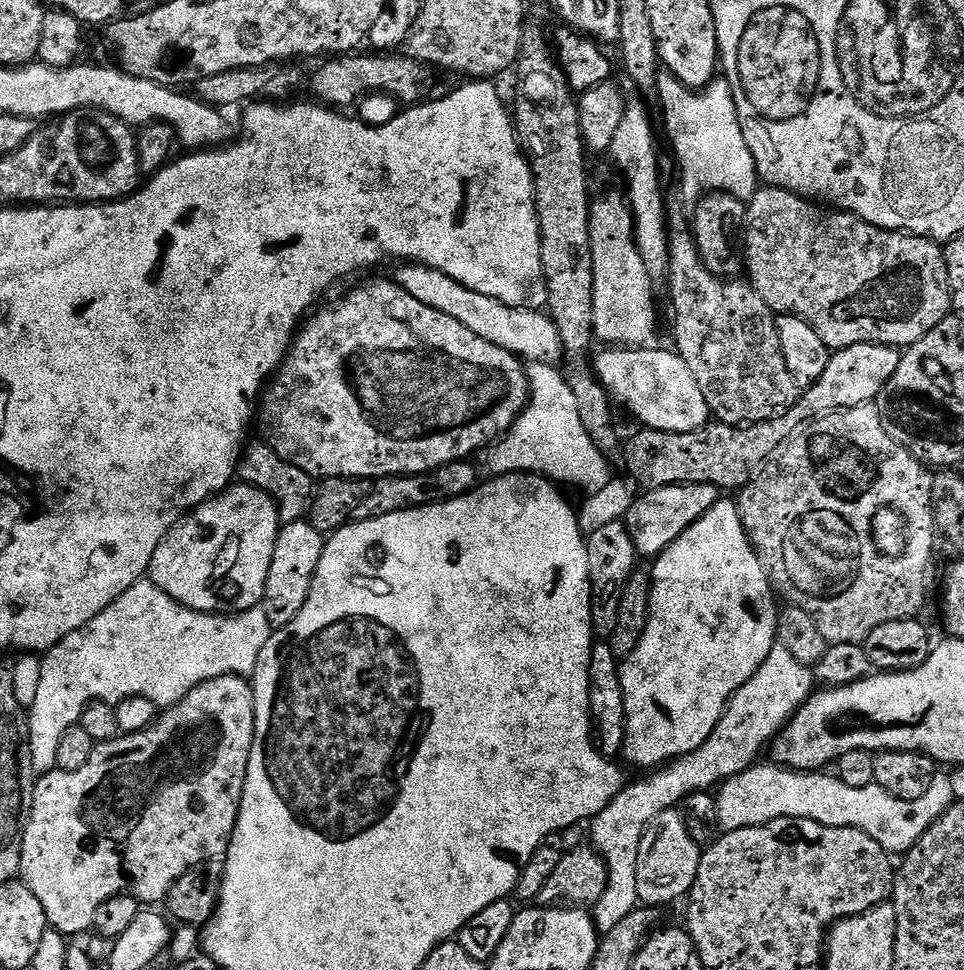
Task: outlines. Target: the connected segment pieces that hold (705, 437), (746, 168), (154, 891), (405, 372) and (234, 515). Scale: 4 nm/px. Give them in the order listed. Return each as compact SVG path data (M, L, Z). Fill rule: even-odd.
M855 344L833 351L826 370L822 370L822 378L803 389L800 401L786 414L761 424L741 426L709 422L693 432L659 432L644 428L629 444L627 441L627 475L644 490L675 484L709 484L721 490L745 488L805 424L821 420L832 412L873 403L877 399L875 396L887 389L890 378L894 378L901 355L901 349L885 344Z
M668 74L658 85L658 97L664 103L664 120L672 135L672 148L680 159L684 184L699 194L728 192L748 202L758 191L758 173L754 154L747 145L740 125L740 113L727 83L716 82L707 90L693 90Z
M223 676L202 682L186 698L182 698L171 708L165 708L157 715L156 721L141 732L121 734L116 739L97 744L90 754L90 762L82 766L82 770L62 772L53 770L45 772L36 781L34 790L34 806L24 831L22 842L22 862L19 879L32 891L34 898L42 902L42 910L46 910L49 929L56 929L65 938L72 938L79 932L93 927L96 922L96 911L102 902L110 902L115 896L129 895L144 906L156 906L156 903L167 901L170 890L182 874L193 868L203 866L208 860L219 860L227 857L228 847L232 844L232 835L236 829L236 819L240 813L240 799L244 793L246 770L250 762L250 750L254 742L254 726L256 725L256 703L252 693L252 685L242 676Z
M395 279L368 280L358 285L353 292L346 293L341 300L334 301L329 308L324 307L317 307L301 323L283 364L276 369L258 404L258 420L264 423L263 439L266 443L282 459L306 470L306 474L317 481L350 478L375 482L384 476L413 476L433 472L450 462L468 460L475 452L482 451L484 447L487 449L493 442L507 436L528 405L528 373L521 357L502 350L502 346L494 346L494 342L486 342L486 338L478 338L474 330L466 330L462 322L454 322L454 318L442 314L442 310L434 310L418 302L418 298L397 284Z
M233 483L219 496L193 508L183 520L168 531L164 543L152 559L150 579L162 591L170 594L182 606L196 612L235 614L257 607L264 599L266 578L270 574L270 562L274 558L276 539L280 536L282 521L276 509L276 501L253 484Z

